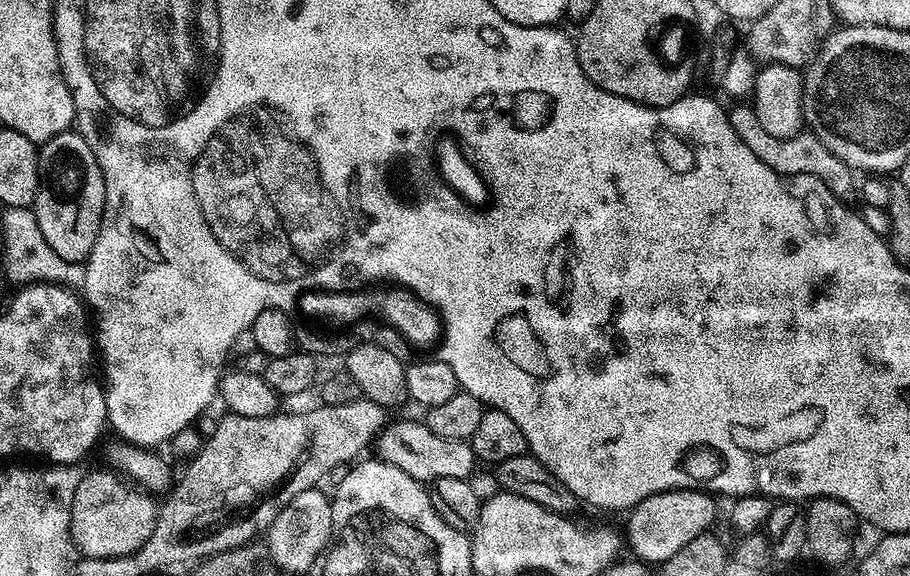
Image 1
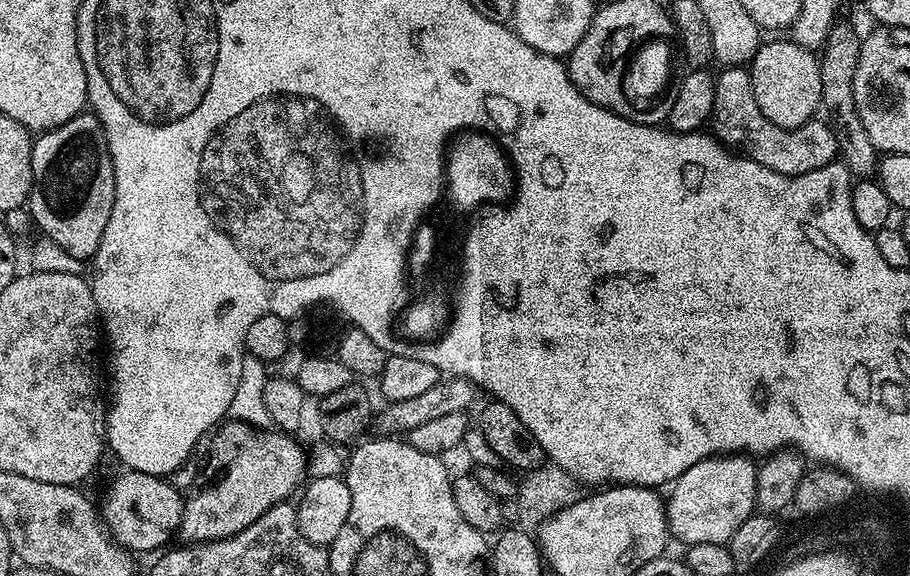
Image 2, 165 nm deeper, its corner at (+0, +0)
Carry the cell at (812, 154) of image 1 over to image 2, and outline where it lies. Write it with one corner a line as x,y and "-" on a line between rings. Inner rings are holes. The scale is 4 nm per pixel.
728,66
723,71
716,76
710,128
725,148
787,176
801,176
837,159
836,135
823,119
813,118
801,128
774,126
774,122
758,110
758,102
754,102
751,71
744,66

